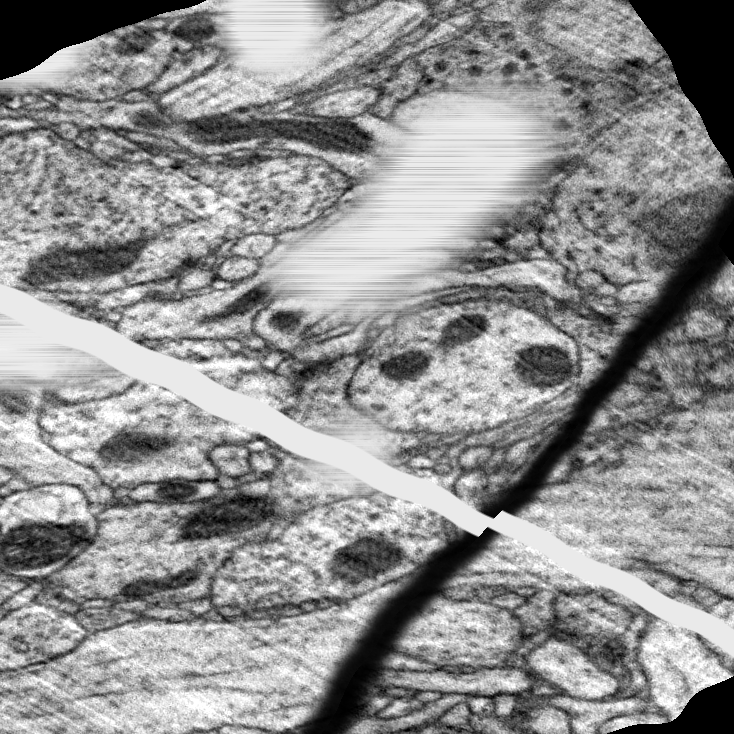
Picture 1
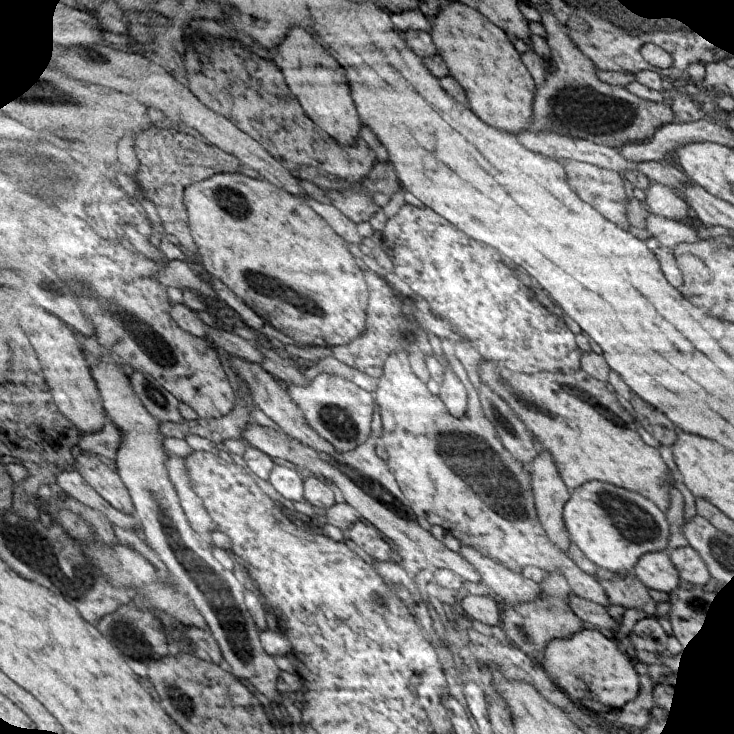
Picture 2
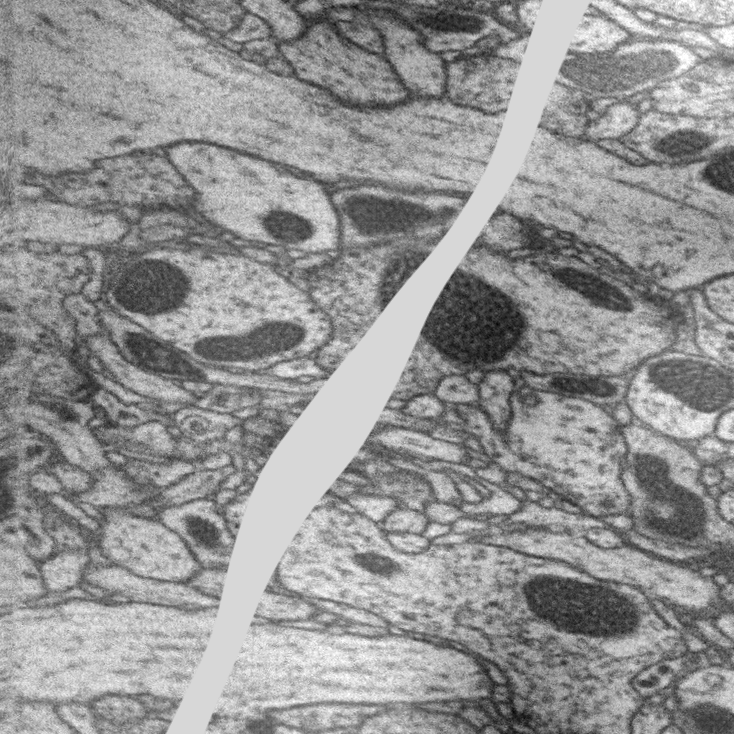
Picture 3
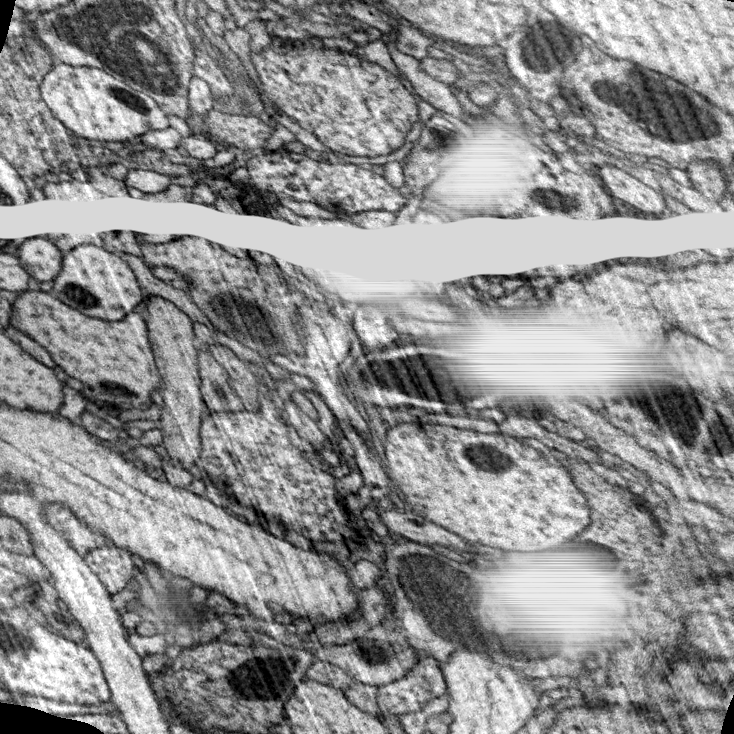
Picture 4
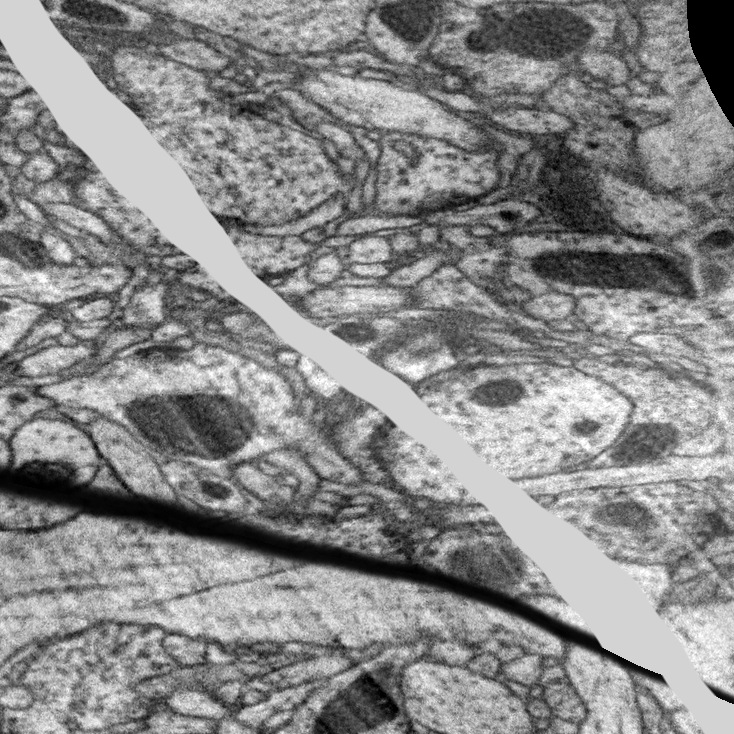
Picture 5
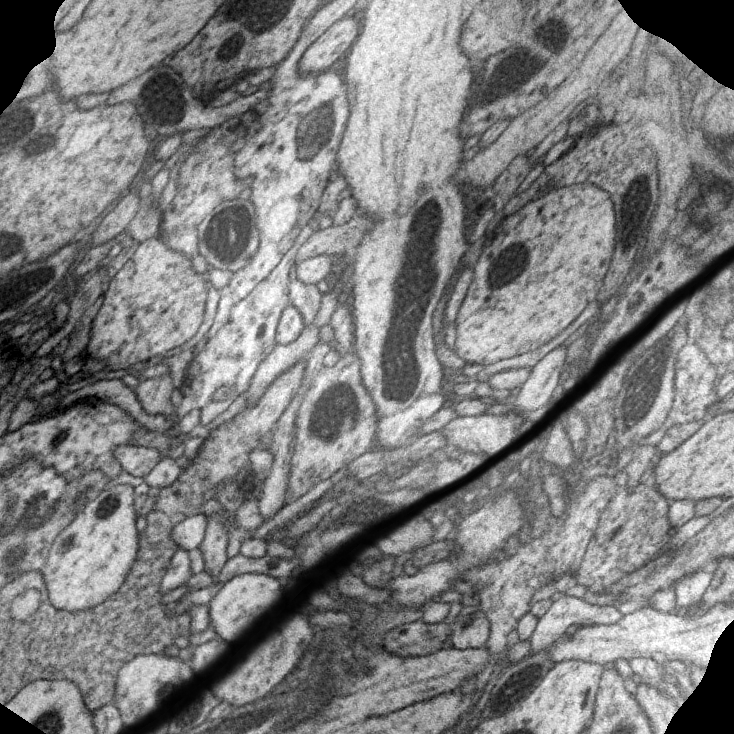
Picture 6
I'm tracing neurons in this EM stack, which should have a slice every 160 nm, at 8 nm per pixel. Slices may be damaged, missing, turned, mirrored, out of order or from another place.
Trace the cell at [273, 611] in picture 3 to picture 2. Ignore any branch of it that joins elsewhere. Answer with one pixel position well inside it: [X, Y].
[106, 481]

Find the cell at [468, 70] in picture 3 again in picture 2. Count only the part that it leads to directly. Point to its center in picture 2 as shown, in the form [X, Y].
[600, 189]

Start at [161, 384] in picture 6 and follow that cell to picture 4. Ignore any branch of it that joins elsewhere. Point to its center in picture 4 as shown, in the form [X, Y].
[245, 132]

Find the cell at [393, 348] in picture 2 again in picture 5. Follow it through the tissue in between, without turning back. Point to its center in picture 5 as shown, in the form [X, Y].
[352, 436]

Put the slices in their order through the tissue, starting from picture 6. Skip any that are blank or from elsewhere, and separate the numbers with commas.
6, 4, 5, 2, 1, 3

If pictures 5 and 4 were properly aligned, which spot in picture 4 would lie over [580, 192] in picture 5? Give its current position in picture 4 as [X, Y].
[632, 301]

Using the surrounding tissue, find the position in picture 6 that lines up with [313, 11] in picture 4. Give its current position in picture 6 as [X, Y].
[49, 312]

